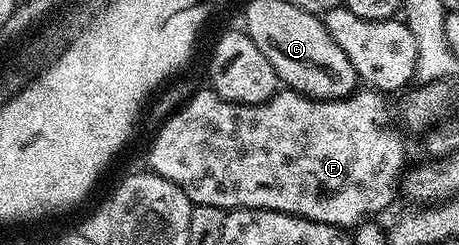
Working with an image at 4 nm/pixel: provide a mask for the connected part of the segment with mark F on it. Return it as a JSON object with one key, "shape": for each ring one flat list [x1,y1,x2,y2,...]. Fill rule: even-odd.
{"shape":[[211,89,197,91,185,107,181,107,161,128,153,139,153,148,149,151,148,170,157,175,167,177,167,181,175,181,187,193,187,197,195,205,215,205,222,209,240,209,242,207,261,207,265,211,278,211,288,215,298,215,311,221,319,221,323,225,340,227,342,229,356,228,358,223,364,223,377,217,380,211,385,211,393,203,393,198,399,195,399,188,406,170,405,143,397,136,392,127,395,115,389,112,389,103,384,94,372,89,358,89,346,99,308,99,297,91,278,90,265,103,229,103,221,99]]}

